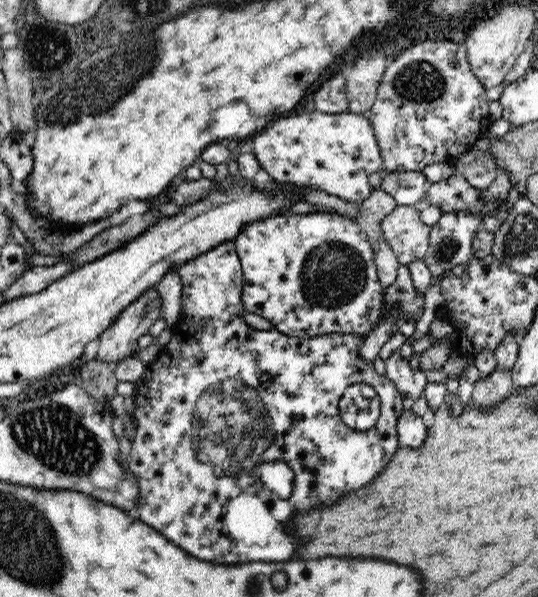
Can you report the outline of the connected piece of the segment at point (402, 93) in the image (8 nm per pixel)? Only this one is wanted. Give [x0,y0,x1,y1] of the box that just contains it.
[367,40,492,173]

